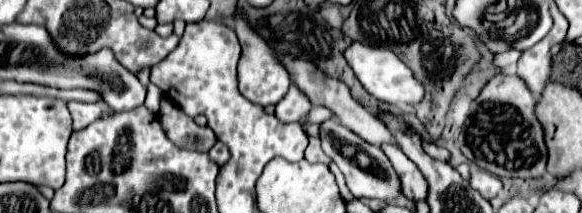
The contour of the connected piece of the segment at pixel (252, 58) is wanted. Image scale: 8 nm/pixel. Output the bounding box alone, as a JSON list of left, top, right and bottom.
[235,17,291,107]

